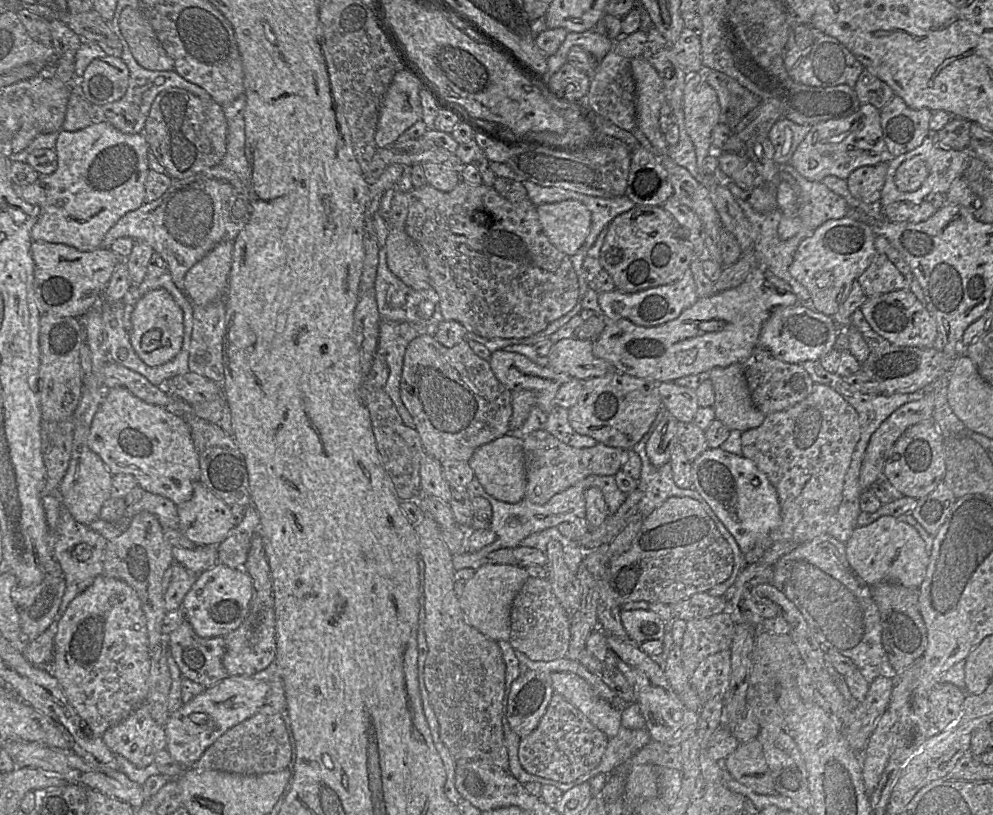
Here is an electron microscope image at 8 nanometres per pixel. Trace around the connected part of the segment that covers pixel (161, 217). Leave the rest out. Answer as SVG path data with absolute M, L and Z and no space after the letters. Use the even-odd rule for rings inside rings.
M219 163L191 177L173 180L160 198L145 202L138 209L123 215L106 233L100 247L109 249L113 241L120 237L148 244L164 259L173 282L184 292L186 273L217 244L234 242L250 221L252 212L239 176Z

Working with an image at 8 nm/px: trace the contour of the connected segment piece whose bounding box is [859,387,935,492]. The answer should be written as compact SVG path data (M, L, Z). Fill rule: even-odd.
M932 387L918 401L899 407L872 434L859 475L861 492L869 490L883 472L889 454L901 435L911 426L932 420L935 397Z

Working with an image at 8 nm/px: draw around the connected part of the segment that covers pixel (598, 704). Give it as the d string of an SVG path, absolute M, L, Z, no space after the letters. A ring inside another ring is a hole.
M570 672L552 673L550 679L554 692L576 707L609 740L618 735L621 712L599 697L585 679Z

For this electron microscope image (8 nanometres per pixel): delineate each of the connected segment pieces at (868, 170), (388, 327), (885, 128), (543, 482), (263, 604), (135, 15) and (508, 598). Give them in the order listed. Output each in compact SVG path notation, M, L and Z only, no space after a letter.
M888 158L875 165L854 170L847 180L851 195L865 204L878 203L885 183Z
M383 320L379 324L376 355L382 356L389 368L389 375L383 389L393 401L403 423L411 429L415 429L415 423L401 400L400 380L406 348L421 334L434 335L434 328Z
M898 95L881 108L880 122L888 157L899 156L920 146L931 134L932 115L933 111L928 108L910 108Z
M545 429L531 432L523 439L524 463L526 471L525 499L531 503L542 505L547 503L555 494L562 492L591 475L615 476L622 469L627 460L628 450L610 447L603 443L597 443L593 447L576 448L563 443Z
M267 591L254 592L249 611L241 625L225 637L223 665L228 676L253 676L275 661L275 611L272 594Z
M125 7L119 17L120 31L140 66L152 71L174 70L174 62L138 8Z
M484 564L475 570L473 577L465 583L459 604L469 625L487 638L509 641L511 632L511 607L518 592L529 578L527 569L518 565Z

